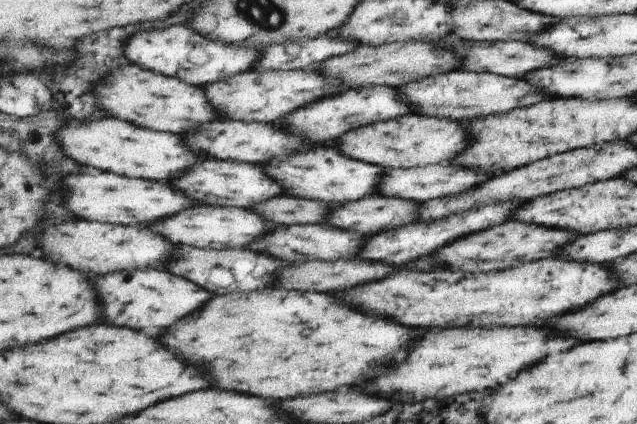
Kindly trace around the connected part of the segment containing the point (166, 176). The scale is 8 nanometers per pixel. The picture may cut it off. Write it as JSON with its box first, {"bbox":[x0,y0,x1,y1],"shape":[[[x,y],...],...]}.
{"bbox":[57,115,204,183],"shape":[[[111,115],[84,122],[71,120],[57,133],[63,153],[81,163],[83,168],[168,183],[177,180],[187,168],[193,168],[204,158],[187,146],[183,138],[180,134],[144,128]]]}

